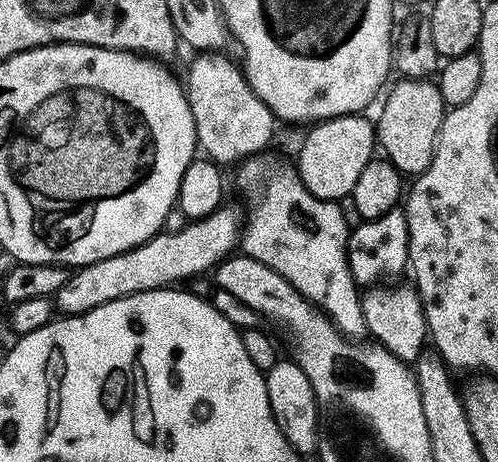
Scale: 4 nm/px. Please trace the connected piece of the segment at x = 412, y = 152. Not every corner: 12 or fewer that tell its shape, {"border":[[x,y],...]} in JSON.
{"border":[[398,80],[375,119],[384,156],[425,173],[447,108],[436,82]]}

